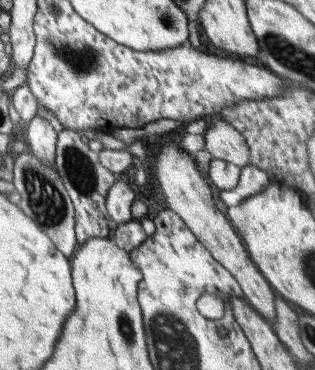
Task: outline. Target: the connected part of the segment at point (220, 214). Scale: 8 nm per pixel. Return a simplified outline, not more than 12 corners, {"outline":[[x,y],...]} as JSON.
{"outline":[[163,143],[154,176],[199,243],[272,325],[276,292],[193,155]]}

